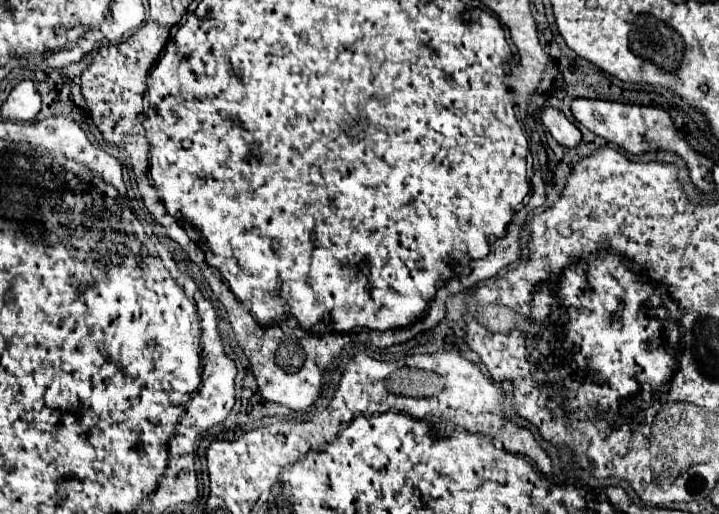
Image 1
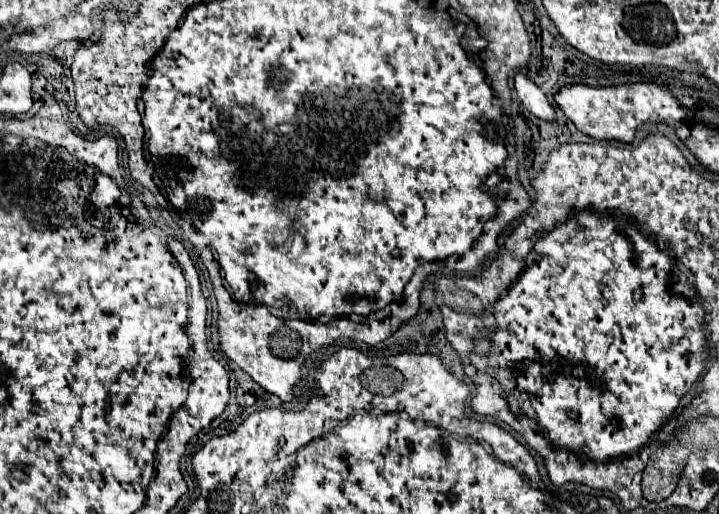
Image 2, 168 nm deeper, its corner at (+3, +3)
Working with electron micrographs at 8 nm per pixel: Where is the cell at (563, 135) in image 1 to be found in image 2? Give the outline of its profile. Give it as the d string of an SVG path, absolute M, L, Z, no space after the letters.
M518 73L518 75L514 77L514 87L516 87L516 93L518 93L522 105L524 105L530 113L534 113L538 119L544 119L544 121L548 121L548 123L552 123L552 121L556 119L554 107L548 103L548 99L546 99L546 95L542 93L542 89L528 79L528 75Z

